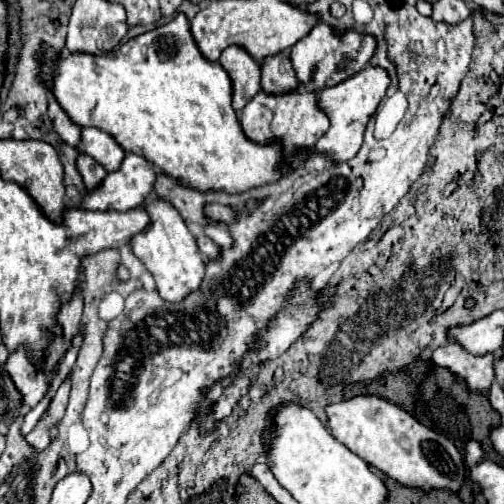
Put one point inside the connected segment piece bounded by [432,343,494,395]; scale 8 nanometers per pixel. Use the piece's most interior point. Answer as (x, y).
(477, 372)

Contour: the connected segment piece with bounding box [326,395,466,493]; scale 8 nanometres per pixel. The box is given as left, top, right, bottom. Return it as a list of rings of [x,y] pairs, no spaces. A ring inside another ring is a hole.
[[[358,395],[336,405],[328,405],[328,429],[352,453],[376,467],[384,475],[396,479],[404,487],[416,489],[448,489],[456,493],[466,477],[466,465],[454,443],[430,427],[418,423],[412,415],[394,403],[376,395]]]

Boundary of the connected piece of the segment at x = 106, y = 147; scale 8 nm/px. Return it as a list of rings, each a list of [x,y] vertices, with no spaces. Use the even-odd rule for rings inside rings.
[[[92,127],[82,129],[80,153],[86,153],[92,159],[96,159],[96,163],[100,163],[108,173],[120,169],[120,163],[126,155],[122,147],[108,133]]]

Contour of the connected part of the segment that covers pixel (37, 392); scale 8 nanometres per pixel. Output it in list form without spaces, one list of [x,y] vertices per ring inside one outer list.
[[[12,351],[4,369],[22,393],[26,407],[34,407],[42,401],[48,391],[48,371],[36,371],[32,359],[28,359],[28,351]]]

